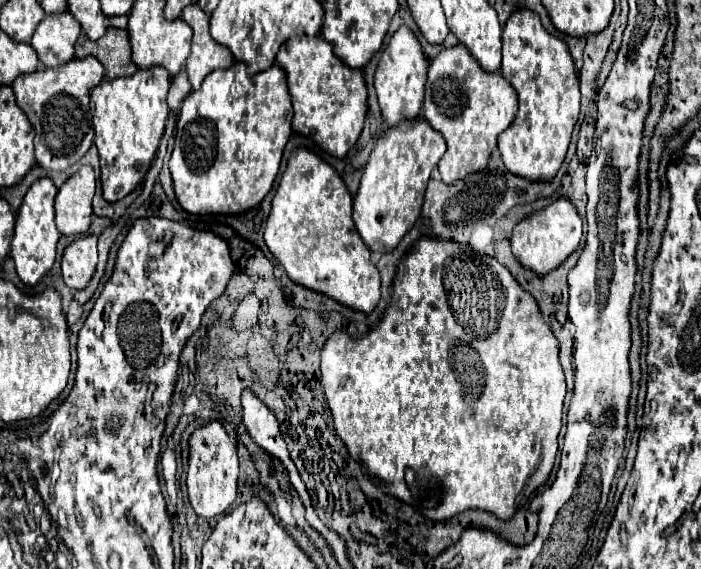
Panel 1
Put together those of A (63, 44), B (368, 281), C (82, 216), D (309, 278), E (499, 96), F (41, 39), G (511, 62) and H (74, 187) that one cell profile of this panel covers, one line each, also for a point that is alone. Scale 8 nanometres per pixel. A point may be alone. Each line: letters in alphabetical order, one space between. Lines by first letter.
A F
B D
C H
E
G

